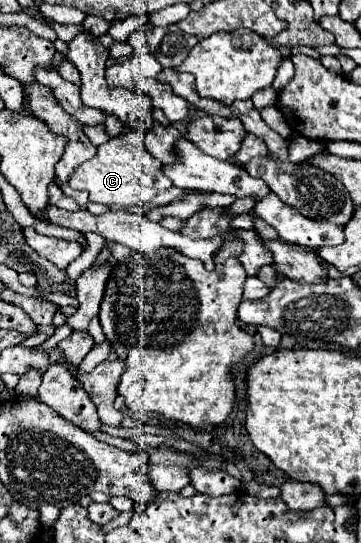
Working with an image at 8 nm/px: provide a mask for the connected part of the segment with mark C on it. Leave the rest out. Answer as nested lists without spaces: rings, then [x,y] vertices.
[[[131,129],[121,133],[119,137],[111,137],[107,143],[97,147],[97,155],[83,165],[79,165],[71,179],[69,185],[77,191],[87,191],[89,201],[93,203],[103,203],[103,205],[145,205],[149,203],[155,195],[167,191],[173,183],[169,177],[163,173],[161,161],[157,161],[145,147],[143,143],[143,131]]]

